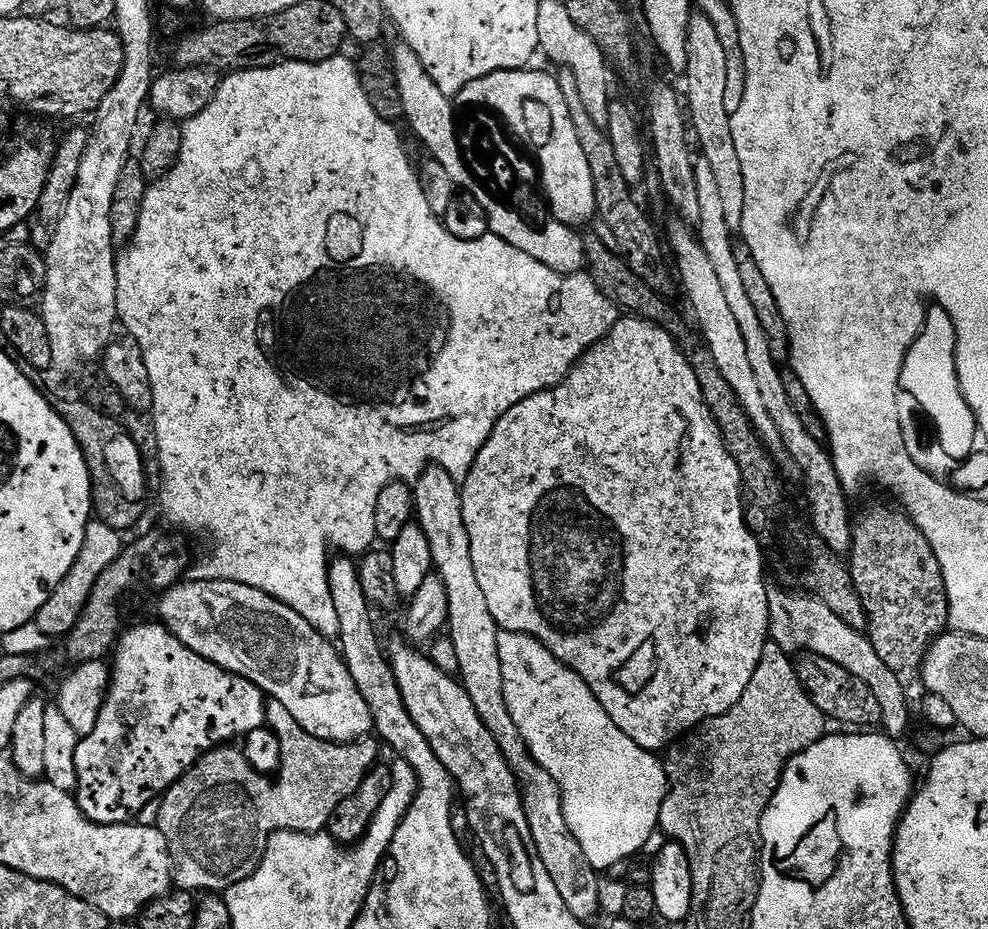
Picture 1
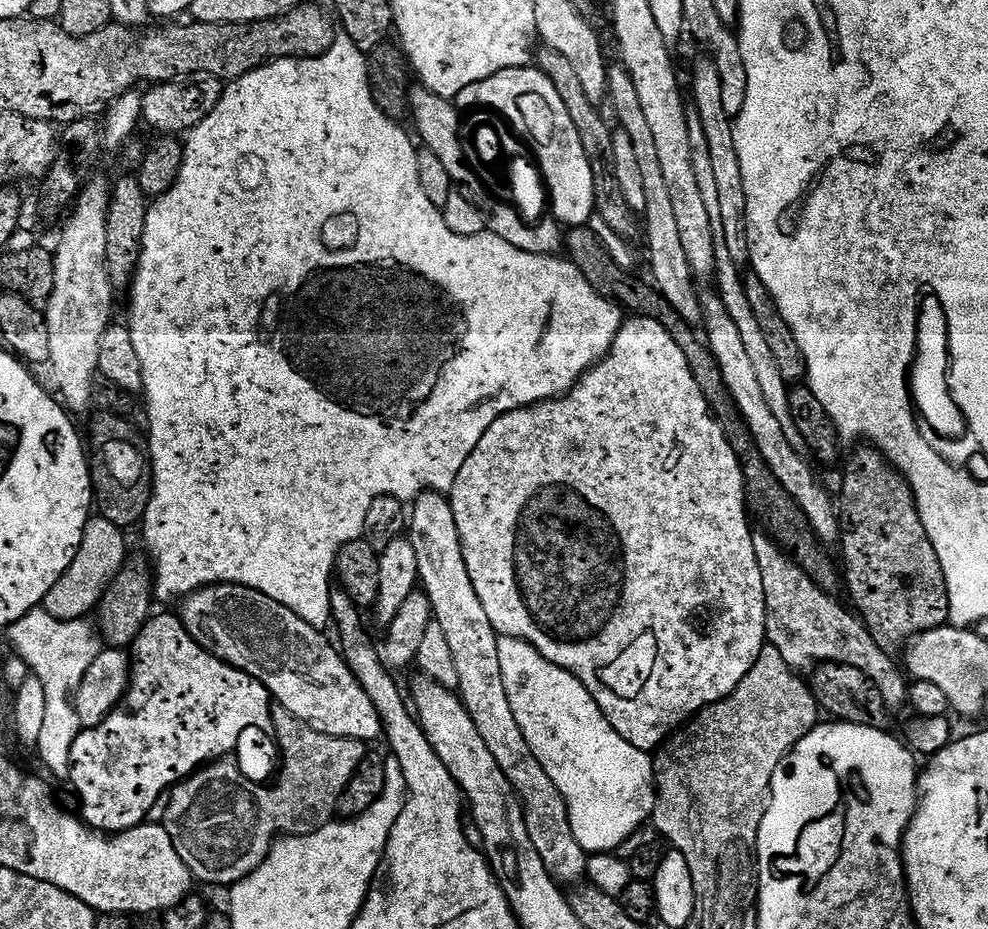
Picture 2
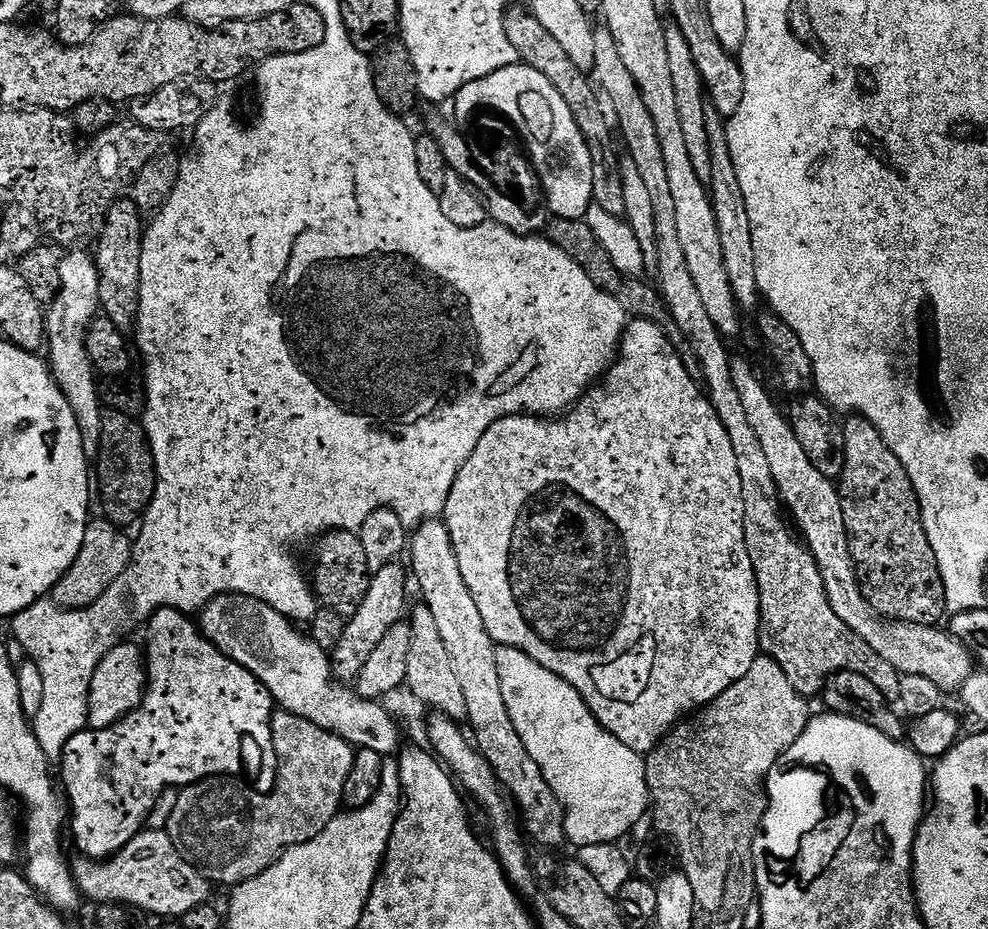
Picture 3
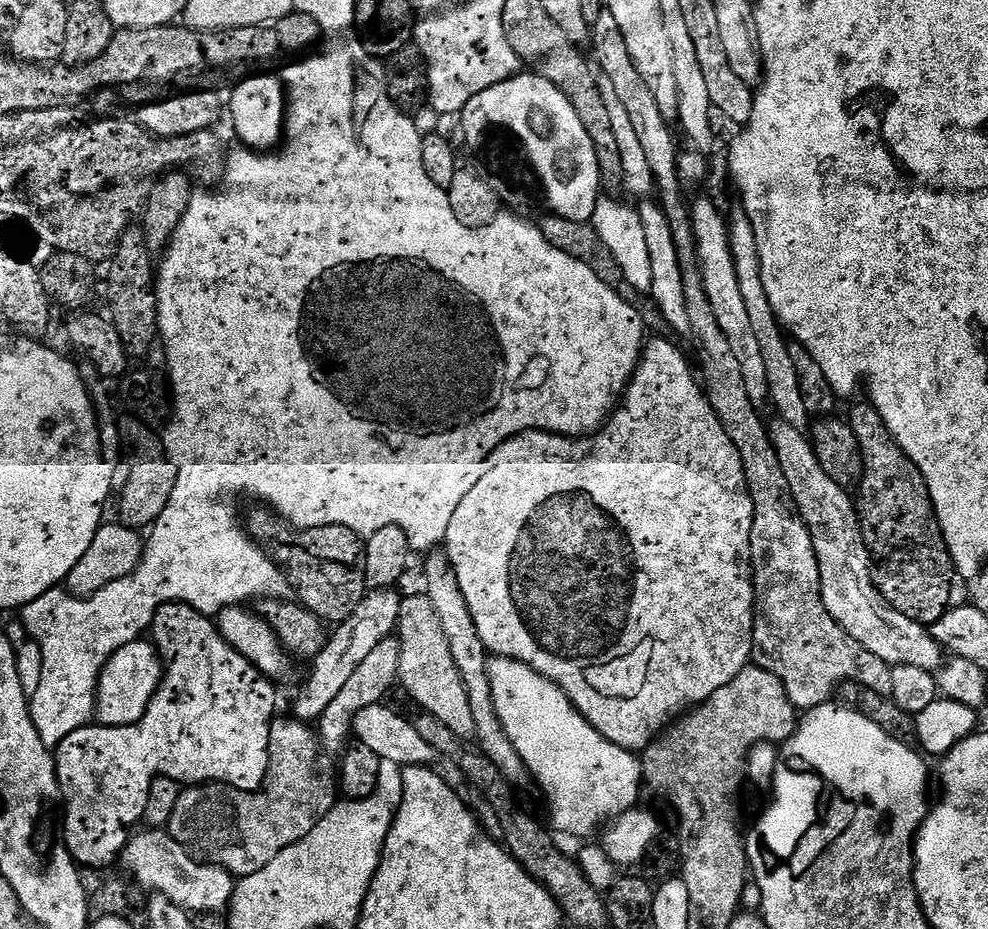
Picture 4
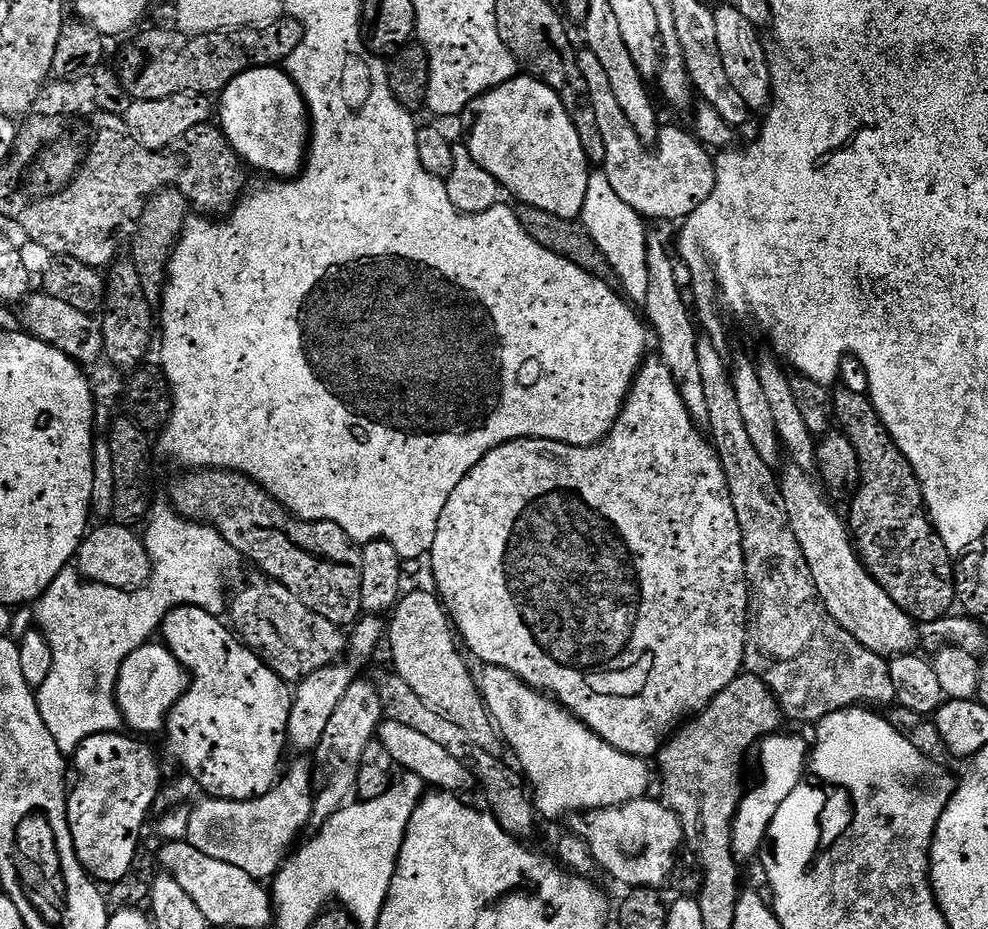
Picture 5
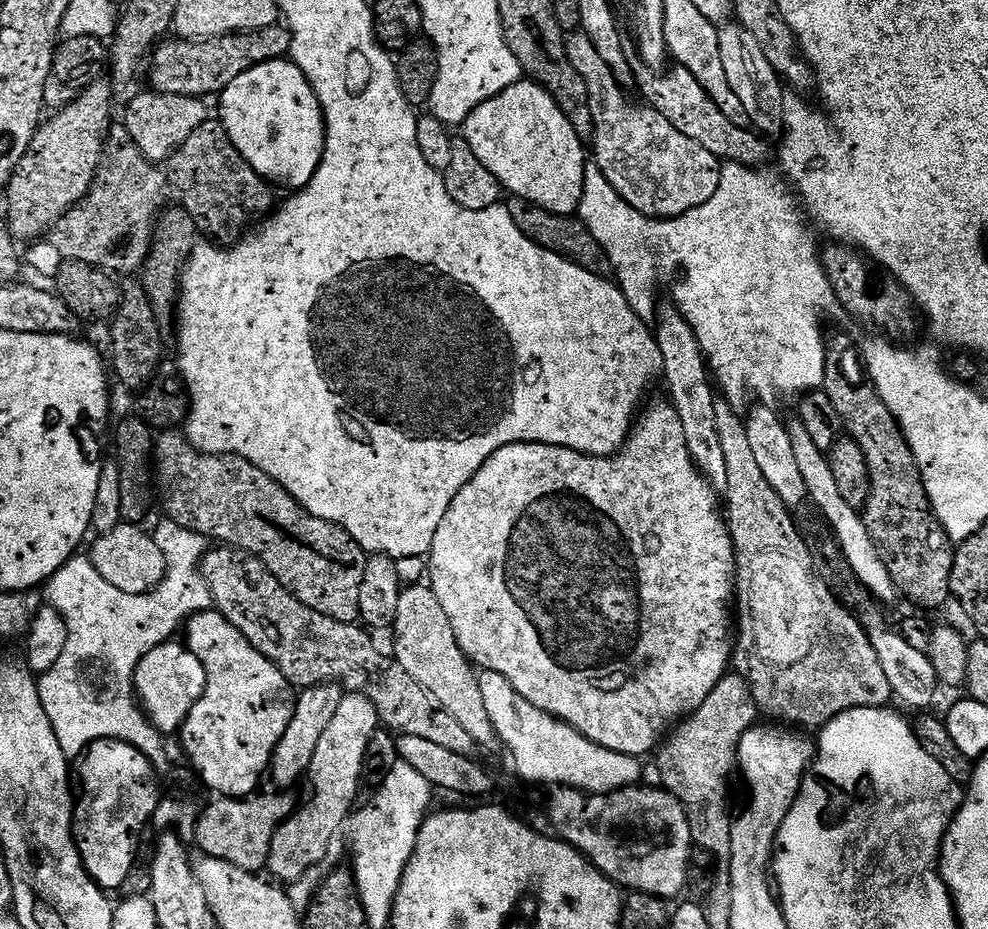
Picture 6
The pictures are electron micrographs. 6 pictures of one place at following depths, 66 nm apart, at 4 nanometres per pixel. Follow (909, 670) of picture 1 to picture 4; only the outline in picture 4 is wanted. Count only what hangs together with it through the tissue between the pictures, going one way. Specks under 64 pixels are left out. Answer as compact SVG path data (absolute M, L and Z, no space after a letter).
M870 402L863 403L856 404L849 410L846 421L857 439L859 463L863 468L858 480L860 489L854 492L854 507L858 517L860 539L870 557L872 580L876 589L886 598L886 602L894 606L894 610L906 614L906 618L914 618L914 622L931 626L938 622L938 618L942 618L942 614L948 612L953 603L952 562L947 551L941 547L941 537L934 527L932 500L928 497L928 487L924 484L922 474L890 434L890 430L884 425L882 414L878 414L878 410Z

